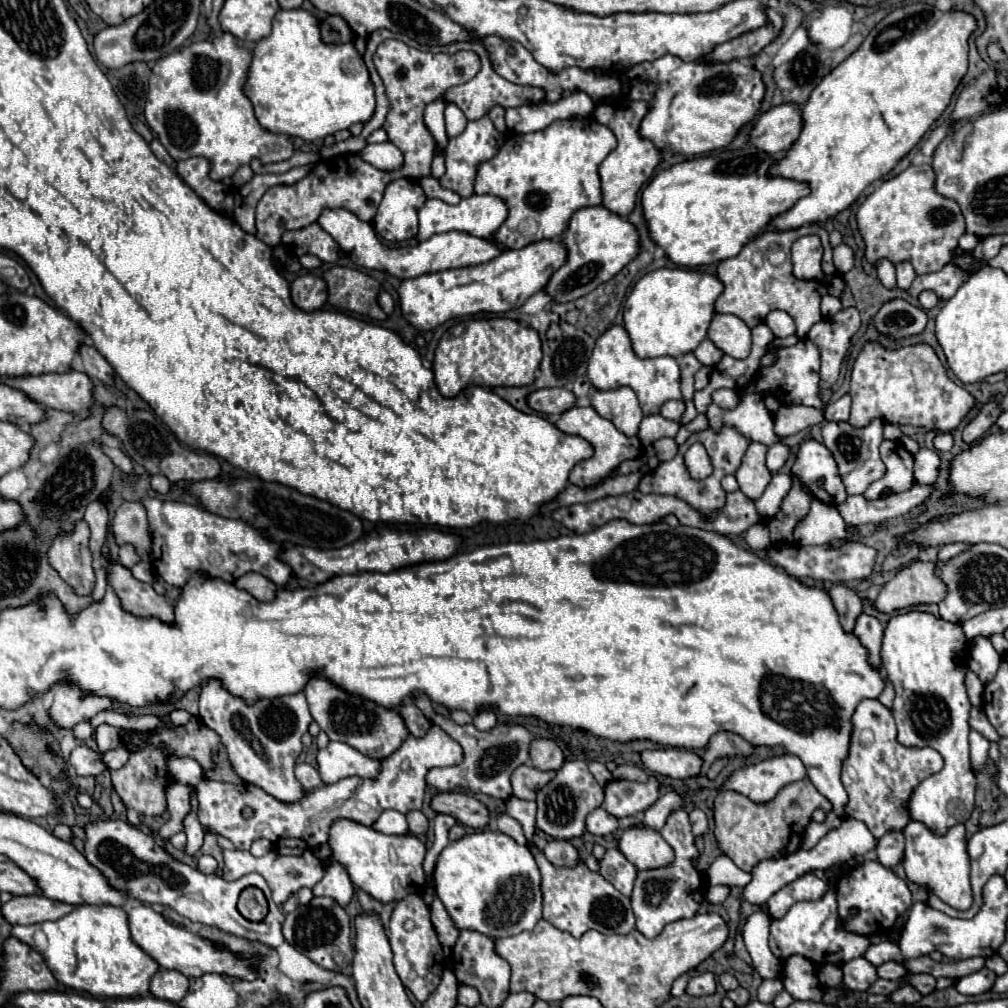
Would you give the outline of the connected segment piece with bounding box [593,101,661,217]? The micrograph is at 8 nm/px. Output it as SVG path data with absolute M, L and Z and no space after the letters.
M617 101L617 103L601 103L595 107L593 113L597 123L607 125L613 133L617 131L619 143L599 165L599 175L601 175L603 205L621 217L627 217L635 209L641 187L653 177L653 171L661 161L661 151L655 149L655 145L651 145L651 141L647 141L645 137L639 137L639 125L647 115L647 109L651 109L647 101Z

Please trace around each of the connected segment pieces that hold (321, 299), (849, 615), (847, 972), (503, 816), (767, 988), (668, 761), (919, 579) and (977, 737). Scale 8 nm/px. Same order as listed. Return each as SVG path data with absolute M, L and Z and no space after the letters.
M301 275L291 283L291 299L303 311L317 311L327 303L327 283L313 275Z
M833 585L829 589L829 595L831 595L831 601L839 613L839 619L841 619L841 625L845 631L851 631L853 625L855 625L855 619L857 615L861 613L861 599L859 595L845 587L845 585Z
M857 957L849 963L843 965L843 979L841 979L841 987L845 991L851 991L851 993L863 993L867 991L875 981L877 981L877 971L875 967L865 961L863 957Z
M499 813L499 815L497 815L497 825L499 825L499 831L501 831L501 833L513 837L513 839L515 839L517 843L521 843L521 845L527 845L525 837L523 837L523 831L521 831L521 823L519 823L517 819L513 819L513 817L507 815L507 813Z
M765 979L765 981L761 983L761 987L759 987L759 1001L771 1003L773 997L775 997L777 993L781 993L781 991L783 991L783 985L781 985L779 979Z
M645 749L641 751L643 767L649 769L653 775L663 775L671 779L689 779L699 773L701 759L693 751L685 749Z
M915 561L903 569L899 569L889 583L885 583L885 587L881 589L875 605L877 611L883 613L891 613L893 609L903 609L909 605L919 605L919 603L939 603L943 597L947 595L947 585L943 583L943 579L937 575L935 571L935 563L933 561Z
M971 731L969 745L971 745L971 769L979 771L985 767L989 759L989 741L979 731Z

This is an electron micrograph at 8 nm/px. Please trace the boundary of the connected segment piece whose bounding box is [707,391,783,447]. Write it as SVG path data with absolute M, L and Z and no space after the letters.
M739 393L739 405L733 409L721 409L719 405L711 403L707 409L707 419L713 429L719 429L721 425L735 427L741 435L749 437L751 441L759 441L763 445L775 445L783 441L775 433L775 421L771 411L765 407L763 395L759 393Z

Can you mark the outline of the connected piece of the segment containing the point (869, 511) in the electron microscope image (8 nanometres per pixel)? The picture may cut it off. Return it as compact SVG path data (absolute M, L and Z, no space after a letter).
M913 485L909 491L889 497L879 497L873 501L865 499L863 495L849 495L847 501L837 505L837 511L847 525L883 523L893 517L907 515L911 509L921 505L929 493L931 485Z

